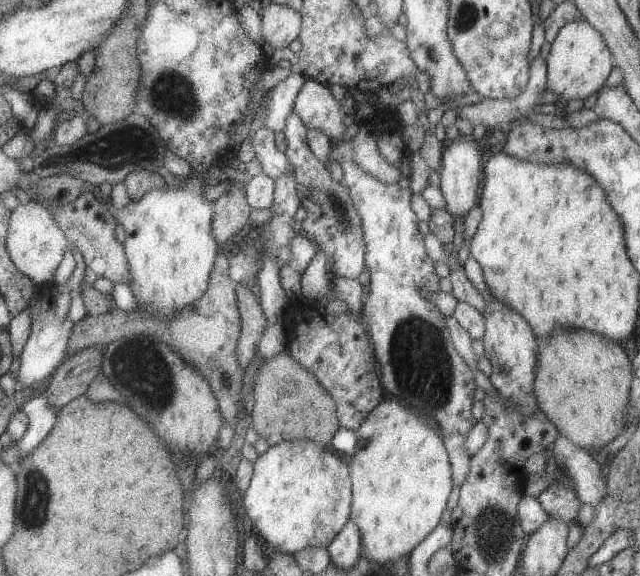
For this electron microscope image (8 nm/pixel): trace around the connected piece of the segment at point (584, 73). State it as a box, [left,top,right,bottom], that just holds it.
[546,20,614,105]

